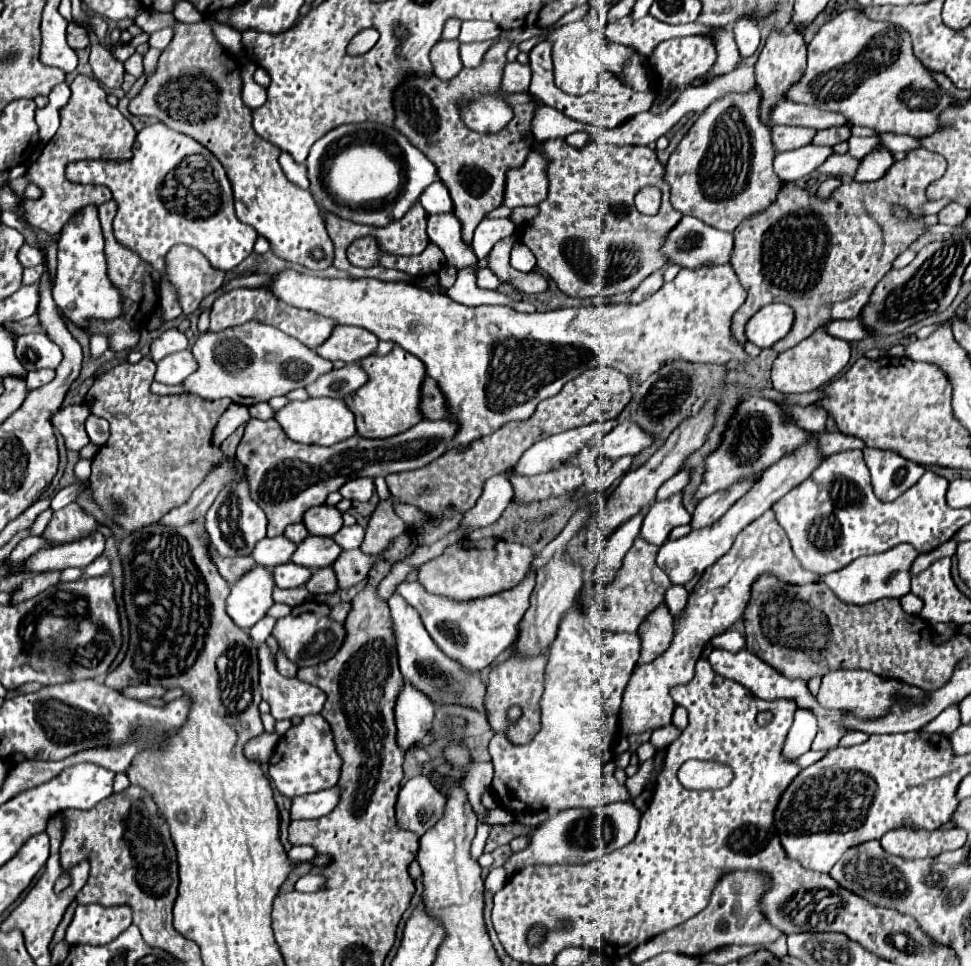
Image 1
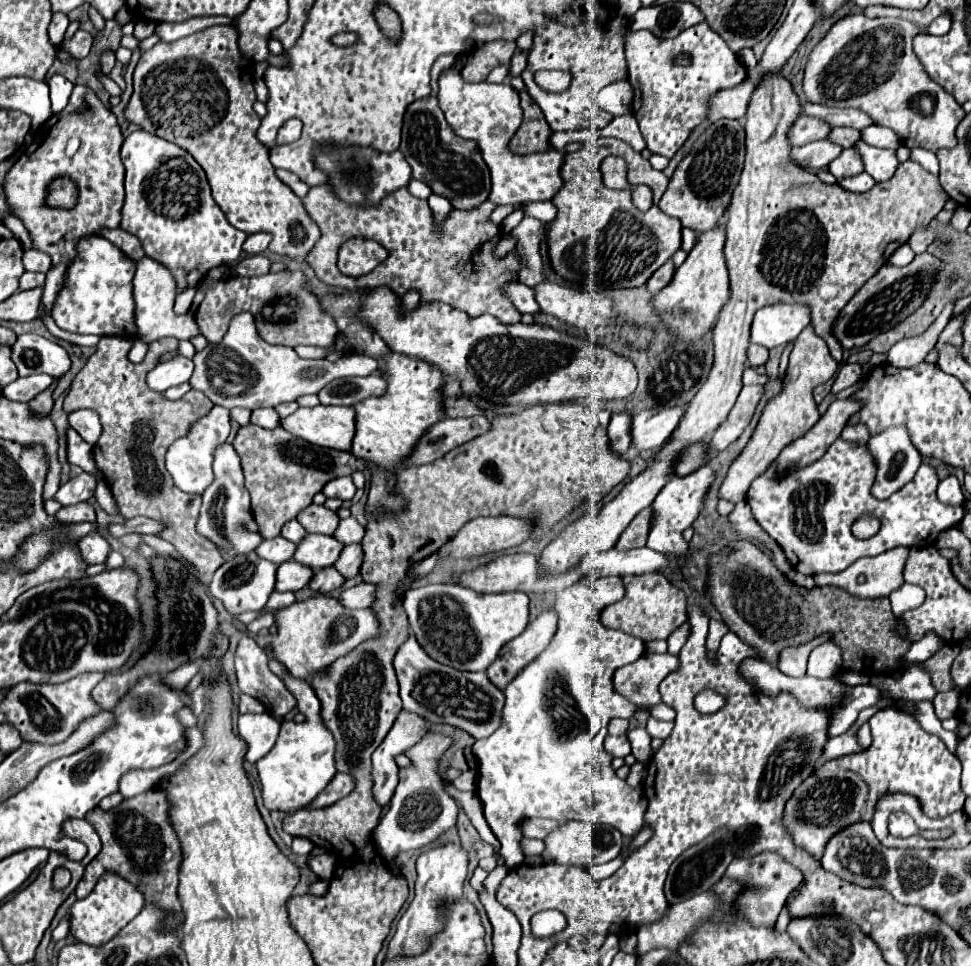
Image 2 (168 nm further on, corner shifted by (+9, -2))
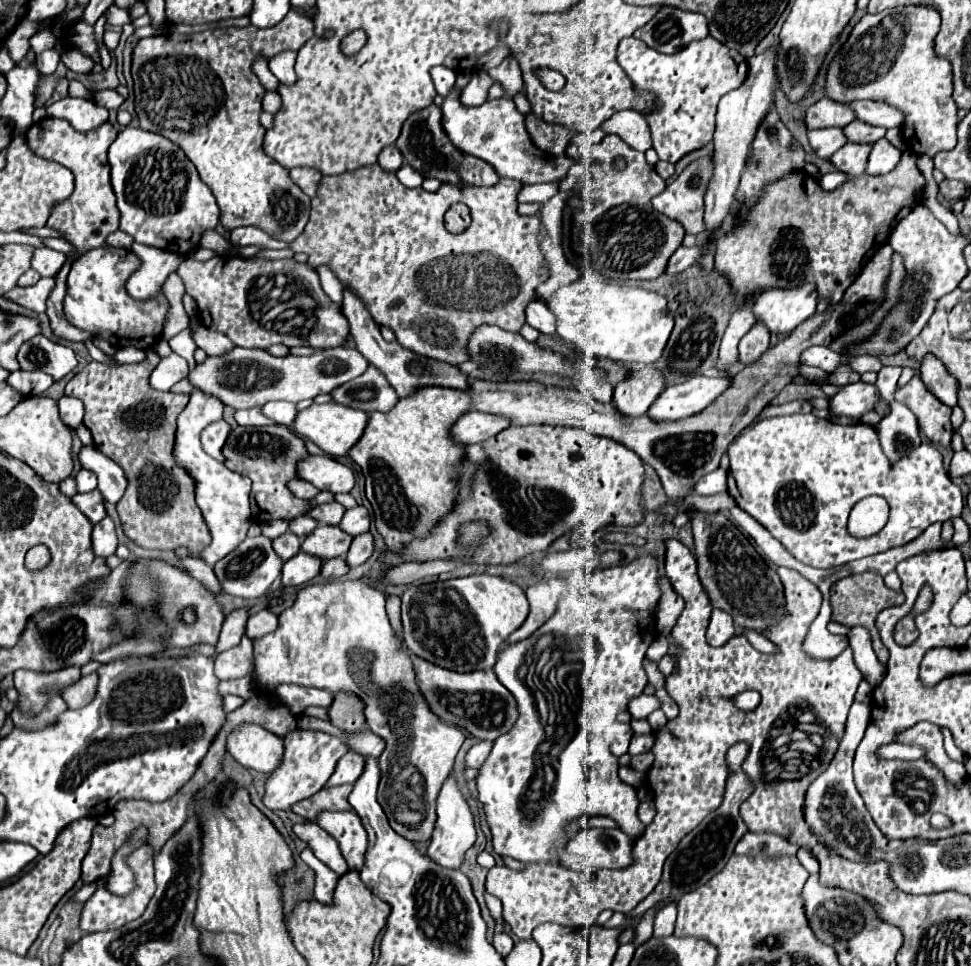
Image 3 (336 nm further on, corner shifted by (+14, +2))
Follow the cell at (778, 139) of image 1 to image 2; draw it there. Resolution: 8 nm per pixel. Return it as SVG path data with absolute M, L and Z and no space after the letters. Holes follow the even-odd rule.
M801 114L799 120L793 124L793 128L789 132L789 138L791 138L791 144L793 146L803 146L807 142L827 138L831 130L833 130L833 126L827 124L825 120L815 118L815 116L803 116Z

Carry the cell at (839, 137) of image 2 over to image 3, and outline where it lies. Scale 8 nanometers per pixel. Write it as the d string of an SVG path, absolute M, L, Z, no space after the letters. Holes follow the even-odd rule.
M854 120L852 124L844 126L842 130L844 130L844 136L848 138L848 142L868 142L868 144L880 140L886 134L884 128L876 128L876 126L864 124L860 120Z

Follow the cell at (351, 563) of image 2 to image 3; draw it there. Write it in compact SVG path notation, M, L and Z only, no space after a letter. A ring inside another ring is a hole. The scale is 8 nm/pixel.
M370 532L360 534L360 536L356 536L356 538L352 540L350 550L346 552L346 564L348 564L350 568L360 566L360 564L364 564L364 562L372 556L372 552L374 552L372 534L370 534Z

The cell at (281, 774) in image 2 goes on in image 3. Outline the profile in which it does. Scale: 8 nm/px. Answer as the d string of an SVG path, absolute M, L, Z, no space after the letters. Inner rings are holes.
M294 730L284 736L284 754L280 764L272 770L266 780L264 792L264 806L270 810L288 810L292 804L310 798L328 782L330 772L334 772L336 762L348 752L348 746L332 734L316 732L316 730Z

